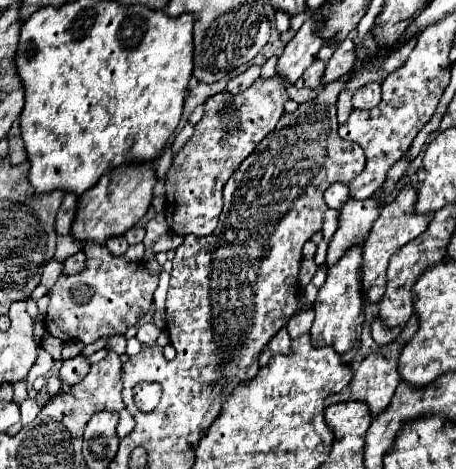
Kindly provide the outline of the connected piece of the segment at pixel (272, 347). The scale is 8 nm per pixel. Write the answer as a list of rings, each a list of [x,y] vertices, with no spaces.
[[[283,327],[283,329],[281,329],[281,331],[267,343],[267,349],[263,349],[259,363],[265,365],[265,363],[269,361],[269,357],[275,355],[275,353],[283,353],[283,355],[287,355],[287,353],[289,353],[289,347],[291,347],[291,339],[289,339],[287,329]]]

